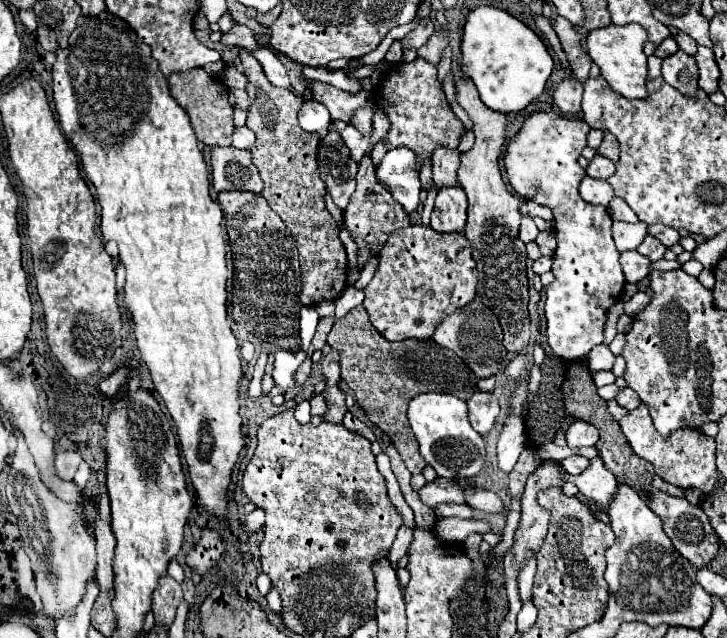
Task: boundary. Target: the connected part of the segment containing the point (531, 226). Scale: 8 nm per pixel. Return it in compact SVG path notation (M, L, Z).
M522 216L522 224L520 224L520 234L518 236L520 236L522 242L534 242L536 240L538 228L536 228L536 224L534 224L532 218Z

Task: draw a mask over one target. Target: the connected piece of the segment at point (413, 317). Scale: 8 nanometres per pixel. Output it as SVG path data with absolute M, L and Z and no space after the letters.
M414 224L404 230L392 232L386 246L380 252L380 264L372 282L364 288L364 308L376 330L390 342L398 340L426 340L432 338L440 320L446 320L452 312L464 308L476 296L478 270L472 260L472 246L464 232L436 232L430 226Z

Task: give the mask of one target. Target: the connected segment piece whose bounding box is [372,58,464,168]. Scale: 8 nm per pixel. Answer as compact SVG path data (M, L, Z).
M416 58L414 62L404 62L400 68L400 74L390 70L384 78L384 84L372 92L374 102L382 106L388 112L390 118L390 130L386 134L388 148L396 146L408 146L418 154L418 168L422 166L422 160L432 154L432 150L438 144L444 144L448 148L456 148L464 126L450 110L450 104L444 98L444 92L436 80L436 66Z

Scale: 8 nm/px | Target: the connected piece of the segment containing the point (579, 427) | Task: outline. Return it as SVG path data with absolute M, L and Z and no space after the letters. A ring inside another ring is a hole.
M576 420L568 434L566 434L566 440L568 440L568 446L570 448L584 448L584 446L594 446L596 440L598 440L598 432L592 424L588 422L580 422Z

